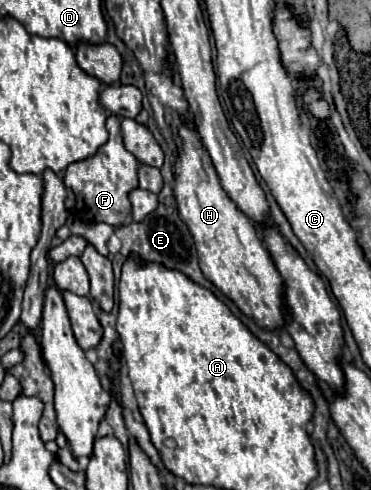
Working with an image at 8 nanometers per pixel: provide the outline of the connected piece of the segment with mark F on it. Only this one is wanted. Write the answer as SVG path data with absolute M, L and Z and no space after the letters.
M108 116L106 130L110 134L108 142L98 148L96 156L88 156L88 160L78 160L76 164L70 164L64 170L64 184L76 194L78 212L84 212L84 220L120 226L130 214L128 192L138 186L138 160L124 148L118 116Z

